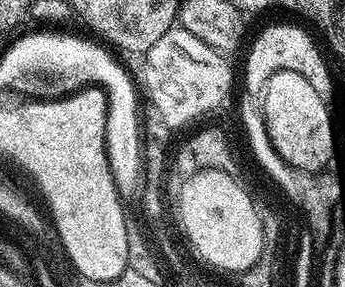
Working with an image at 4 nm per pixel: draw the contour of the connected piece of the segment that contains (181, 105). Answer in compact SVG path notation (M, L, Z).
M175 25L144 52L146 68L142 79L146 82L145 98L148 103L160 109L160 114L171 129L186 127L197 121L201 115L214 111L230 95L234 75L230 72L231 60L222 52L204 45L200 37L188 33L181 25Z

